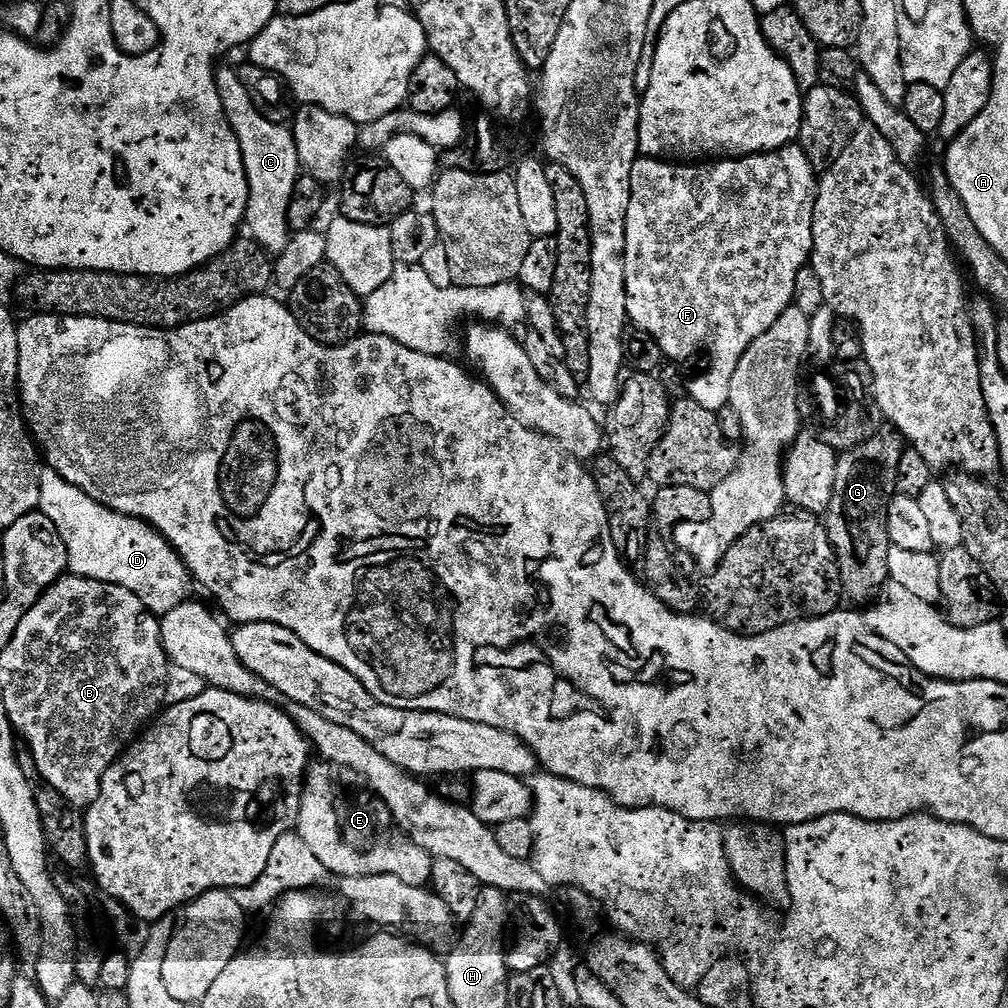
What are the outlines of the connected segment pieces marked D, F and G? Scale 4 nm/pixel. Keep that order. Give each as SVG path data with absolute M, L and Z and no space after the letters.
M48 470L40 478L39 511L50 518L53 529L68 551L67 571L87 580L106 582L130 590L153 614L174 610L189 599L190 573L168 539L155 528L99 504L78 486Z
M796 142L776 152L759 152L756 156L743 158L720 158L715 162L700 162L695 166L651 158L638 158L632 164L632 173L628 178L628 212L624 215L624 290L628 319L633 325L636 323L640 327L637 329L650 337L661 353L680 369L687 399L693 400L708 412L718 413L726 407L730 378L742 354L746 354L753 342L762 338L762 334L766 334L766 330L778 322L787 308L793 307L794 282L812 255L812 215L817 187L817 173Z
M884 426L874 438L866 438L866 442L854 446L849 452L839 453L834 494L822 523L836 555L839 585L847 599L849 596L852 600L875 601L889 583L888 502L896 487L898 462L902 462L905 450L904 437L895 428Z

